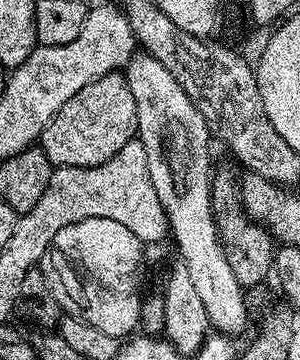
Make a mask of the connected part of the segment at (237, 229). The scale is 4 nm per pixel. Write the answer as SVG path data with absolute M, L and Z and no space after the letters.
M216 169L211 180L211 210L215 213L215 226L219 229L219 243L233 268L233 276L243 287L258 282L267 282L273 274L273 263L277 249L276 239L266 226L247 215L243 208L241 186L227 170Z

